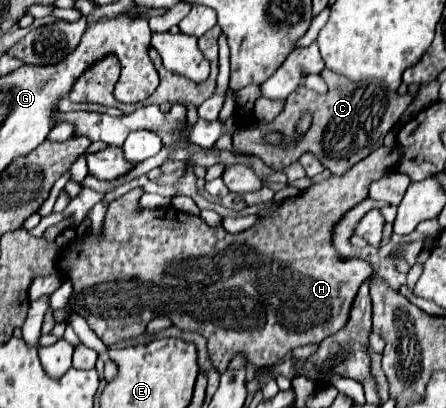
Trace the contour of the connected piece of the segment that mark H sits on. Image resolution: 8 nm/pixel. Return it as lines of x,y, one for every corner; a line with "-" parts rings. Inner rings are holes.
397,146
393,148
377,148
375,152
371,152
365,160
357,162
347,174
343,176
333,176
325,182
319,182
319,184
313,184
309,186
307,190
303,190
299,196
287,200
281,204
281,208
277,208
273,214
269,216
263,216
255,226
239,232
239,234
229,234
227,230
223,230
221,226
219,228
211,228
205,220
201,220
199,216
191,216
191,214
185,214
185,212
179,212
175,208
157,208
157,210
139,210
137,208
137,202
141,198
143,191
141,188
133,188
129,190
127,194
123,194
121,198
109,202
107,206
107,216
105,216
105,224
103,224
103,238
97,240
93,234
81,238
81,240
75,240
73,244
69,244
65,250
61,250
59,258
57,258
57,268
63,276
69,276
73,280
73,296
71,296
71,308
81,314
87,324
91,326
91,330
107,344
107,346
113,346
113,344
119,344
119,342
125,342
125,340
133,340
137,336
141,336
147,328
147,324
153,320
153,318
159,318
159,316
167,316
171,318
173,326
177,326
179,330
187,330
187,332
199,332
205,340
207,340
207,352
209,352
209,358
211,358
211,364
217,368
219,374
225,372
225,368
229,366
229,362
235,358
235,356
245,356
245,360
249,364
255,364
255,366
275,366
277,362
281,362
281,358
285,354
289,354
293,348
297,346
303,346
303,344
309,344
309,342
321,342
323,338
327,338
329,334
337,332
339,328
345,326
347,318
349,318
349,308
351,308
351,302
359,290
359,286
373,274
373,264
367,262
367,260
341,260
335,252
335,248
331,246
331,230
333,230
333,224
339,220
339,204
341,204
341,216
353,208
357,202
361,202
365,196
367,196
367,188
373,180
379,180
383,174
387,174
389,170
393,170
393,164
397,164
397,160
401,158
401,152
397,152

